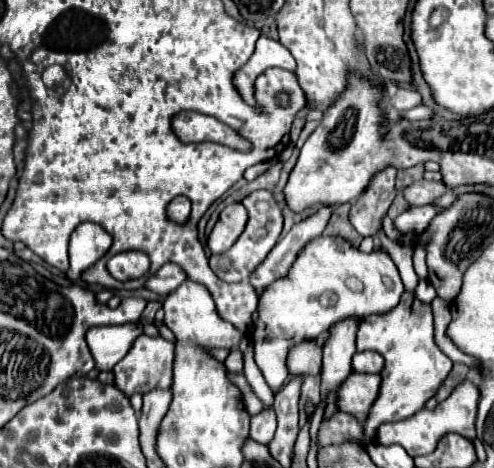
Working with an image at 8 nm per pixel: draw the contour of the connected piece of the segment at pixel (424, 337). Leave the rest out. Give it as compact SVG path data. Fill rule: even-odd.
M408 291L402 295L402 301L392 311L384 315L368 315L362 319L356 347L374 349L386 359L386 365L380 373L382 375L380 395L374 401L370 415L364 423L364 433L368 441L374 441L378 425L408 419L420 409L424 409L426 401L436 395L438 387L444 383L454 365L434 341L434 321L430 305L418 301L416 295Z

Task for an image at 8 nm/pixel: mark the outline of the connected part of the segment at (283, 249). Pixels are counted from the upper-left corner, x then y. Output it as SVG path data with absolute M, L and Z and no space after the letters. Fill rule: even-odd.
M324 205L320 207L312 217L296 223L290 233L286 237L282 237L276 247L270 251L270 255L260 263L260 267L256 267L250 275L250 285L256 289L256 295L260 297L262 291L278 281L284 279L294 263L294 259L298 257L298 253L302 251L302 247L306 247L306 243L310 243L310 239L316 239L324 233L330 215L332 215L334 207Z

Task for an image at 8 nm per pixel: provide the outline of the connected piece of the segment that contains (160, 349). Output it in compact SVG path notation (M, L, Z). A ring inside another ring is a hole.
M140 335L136 339L136 343L132 345L132 349L128 351L128 355L122 361L118 361L116 367L112 369L114 385L128 397L132 397L134 393L144 395L152 389L170 389L172 363L174 363L174 343L172 341L166 341L160 335L156 335L156 337Z

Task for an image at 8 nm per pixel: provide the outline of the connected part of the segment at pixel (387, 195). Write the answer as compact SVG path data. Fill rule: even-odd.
M394 167L380 171L372 179L366 193L352 205L350 223L362 237L376 237L380 233L382 219L386 217L386 211L396 197L394 177Z

